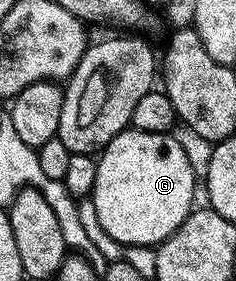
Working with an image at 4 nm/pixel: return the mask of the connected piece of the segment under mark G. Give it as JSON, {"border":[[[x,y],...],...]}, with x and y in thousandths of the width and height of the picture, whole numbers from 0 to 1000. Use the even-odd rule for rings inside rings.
{"border":[[[530,459],[458,498],[407,566],[407,630],[390,705],[403,722],[407,772],[424,801],[462,815],[492,861],[542,879],[640,879],[691,865],[712,840],[771,797],[822,722],[822,594],[733,477],[610,473]]]}

